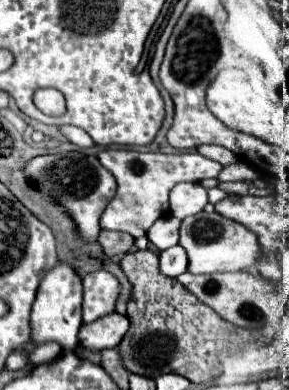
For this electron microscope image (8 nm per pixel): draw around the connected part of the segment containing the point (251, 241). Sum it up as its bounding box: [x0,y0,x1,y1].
[179,213,261,273]

